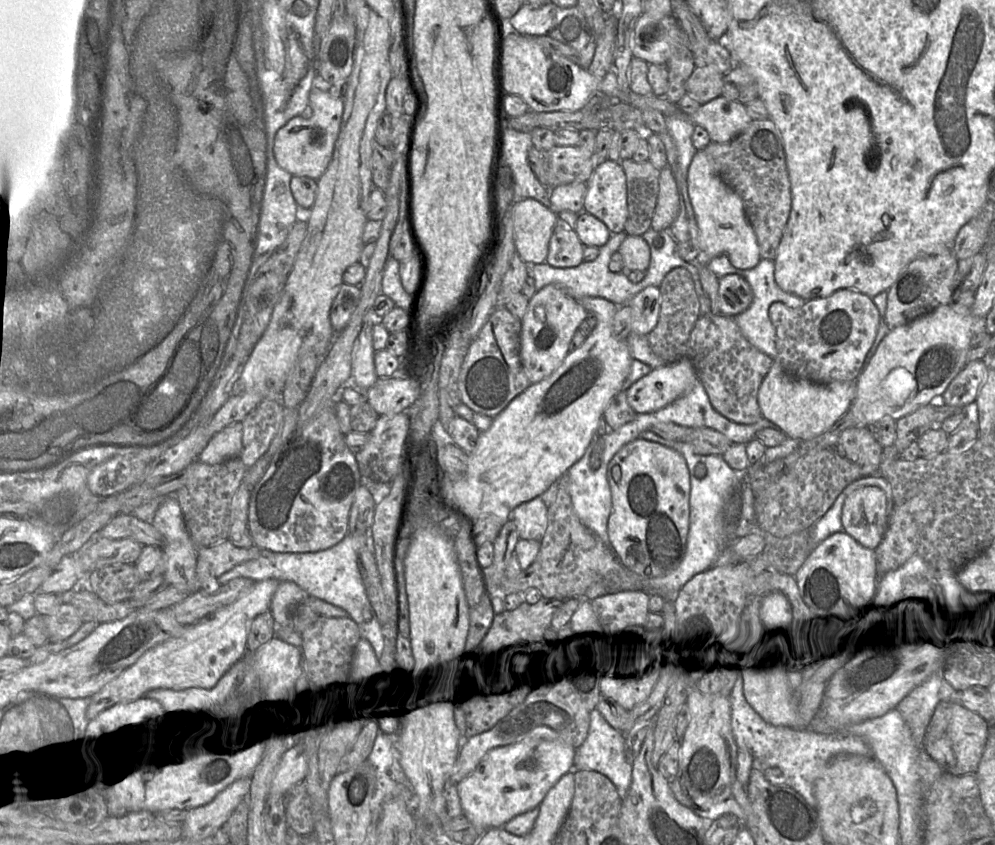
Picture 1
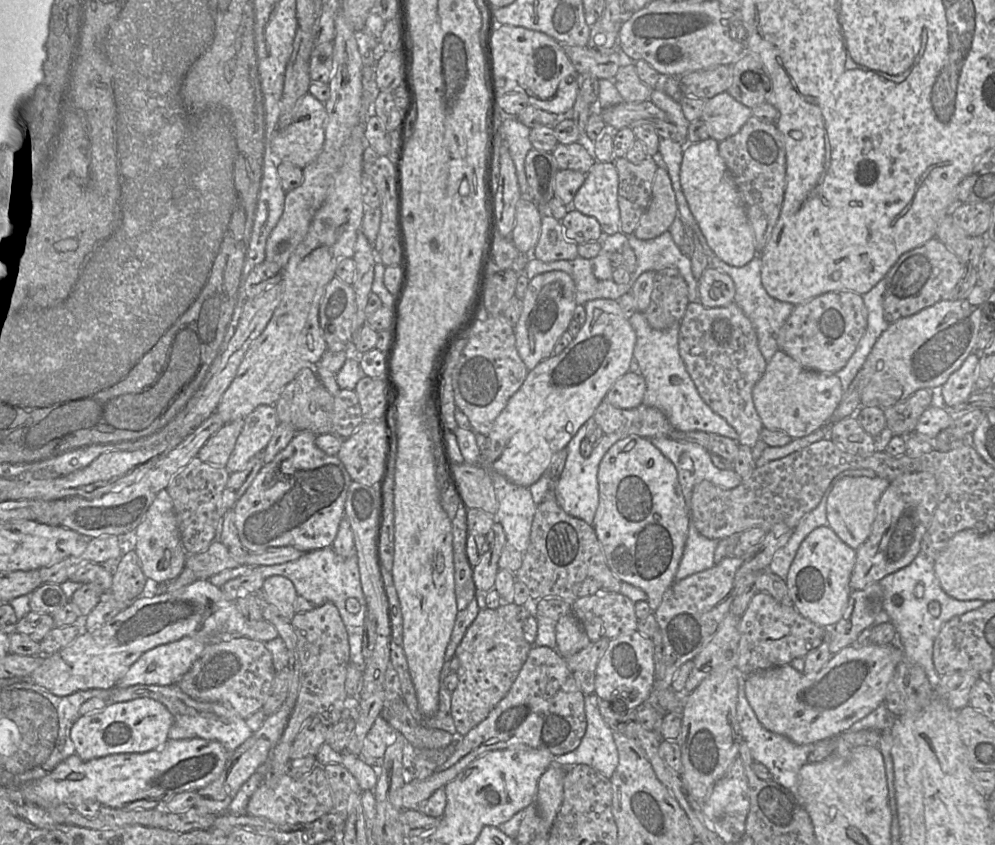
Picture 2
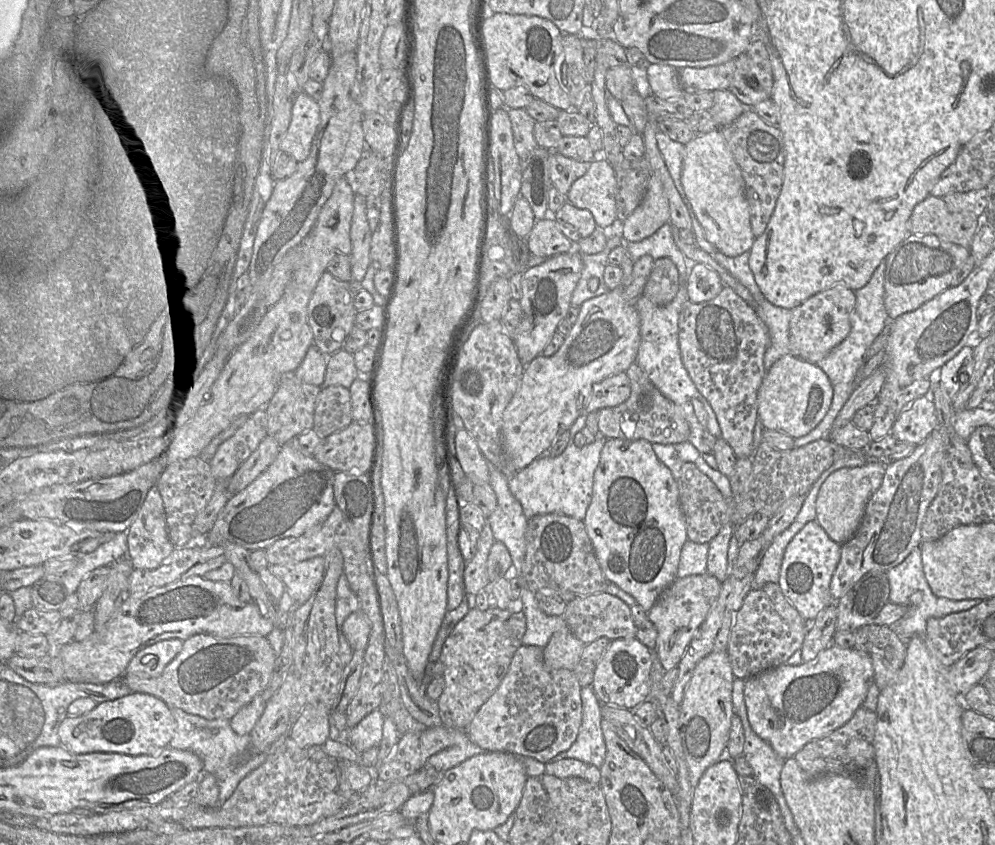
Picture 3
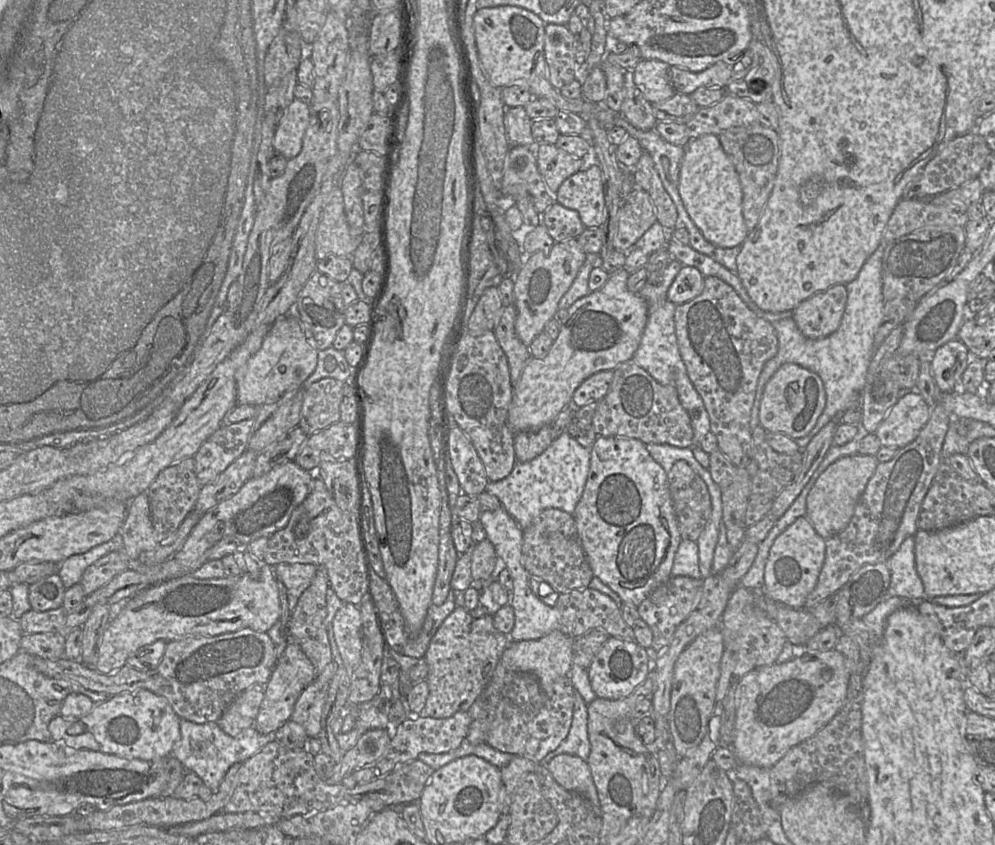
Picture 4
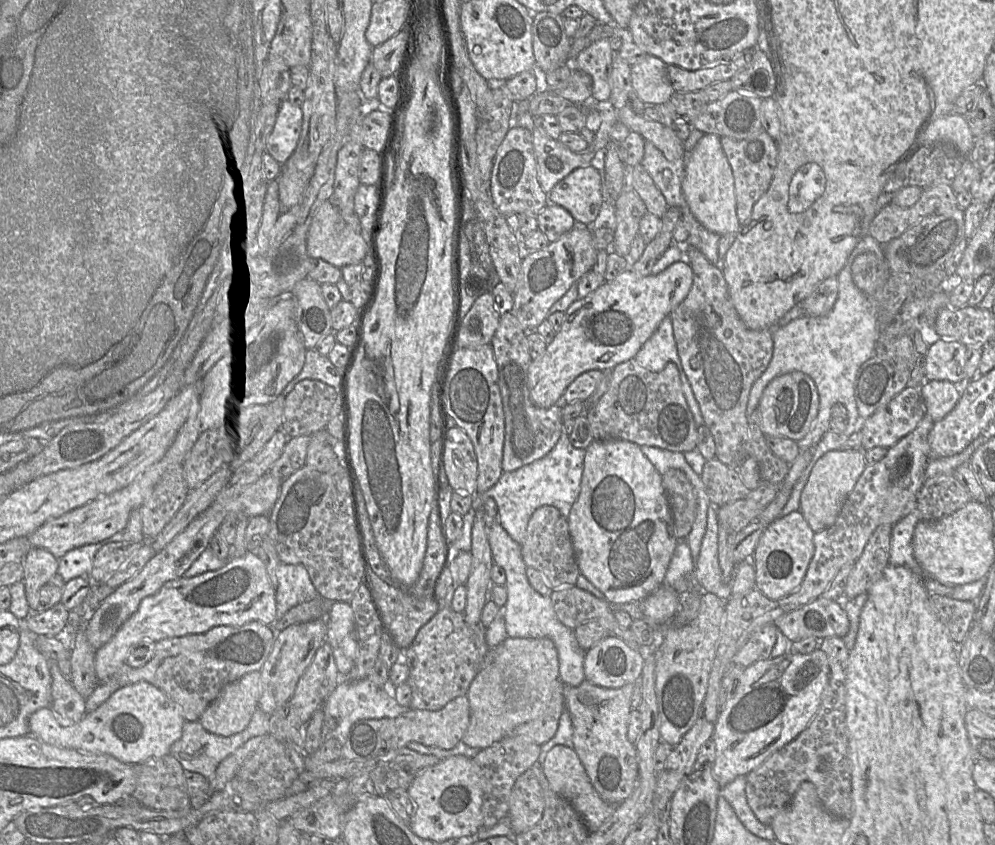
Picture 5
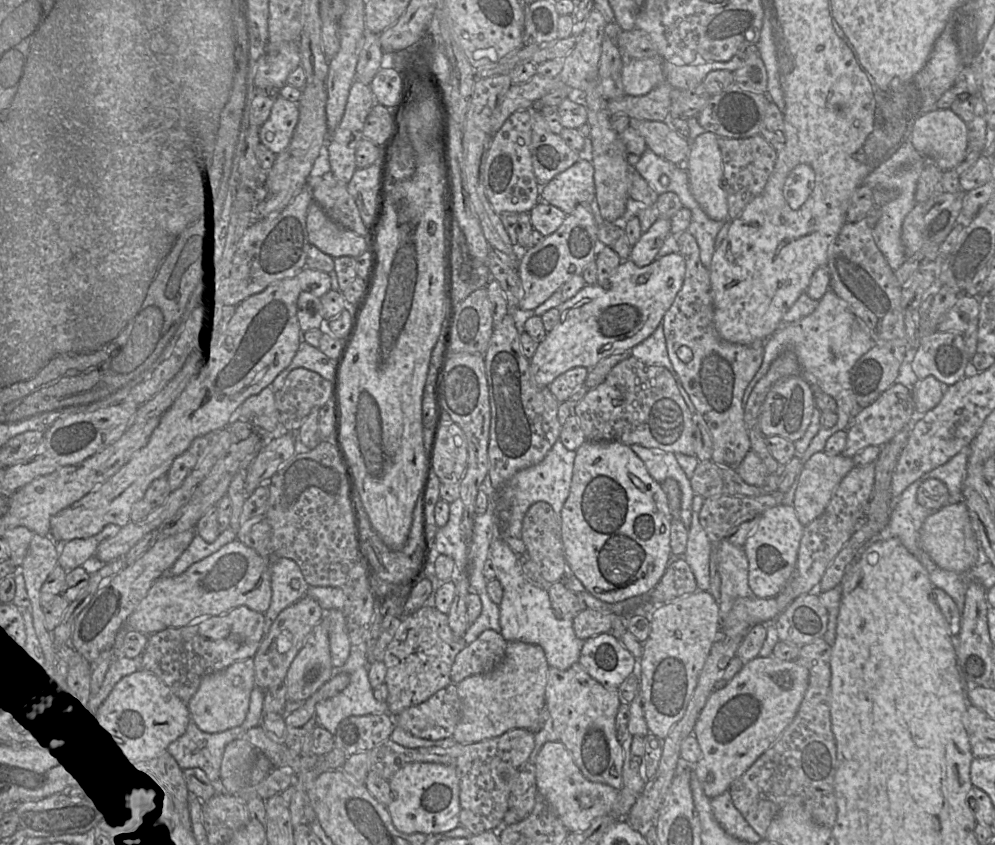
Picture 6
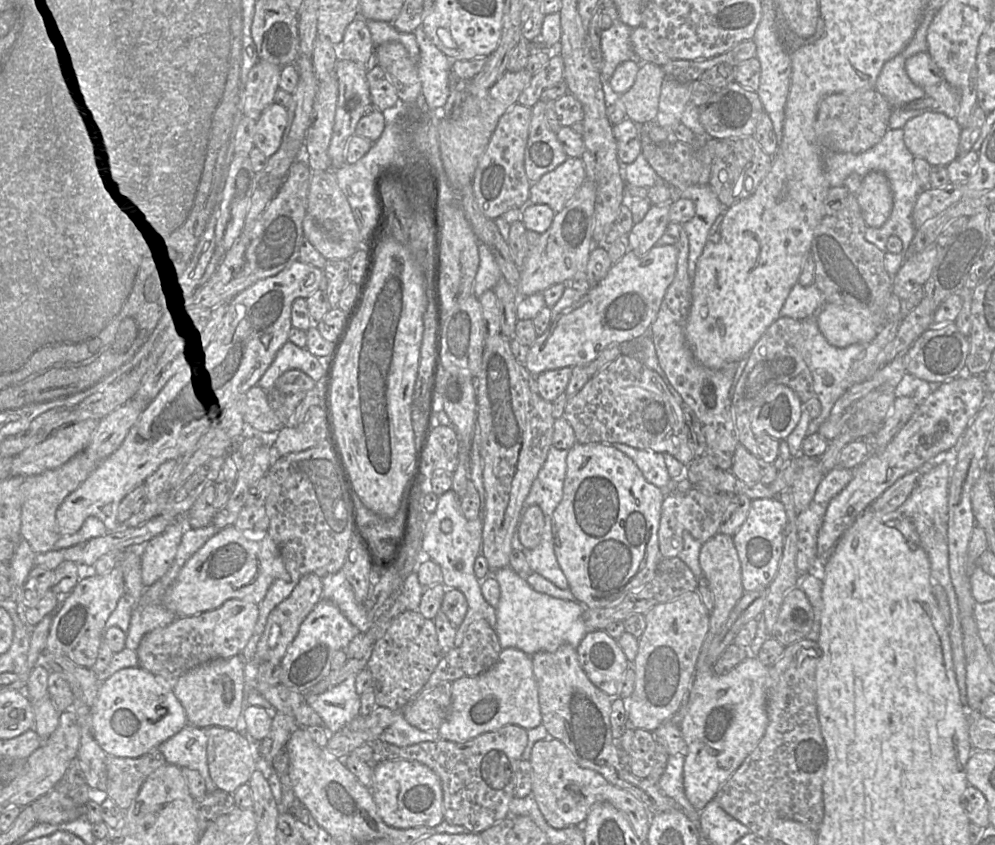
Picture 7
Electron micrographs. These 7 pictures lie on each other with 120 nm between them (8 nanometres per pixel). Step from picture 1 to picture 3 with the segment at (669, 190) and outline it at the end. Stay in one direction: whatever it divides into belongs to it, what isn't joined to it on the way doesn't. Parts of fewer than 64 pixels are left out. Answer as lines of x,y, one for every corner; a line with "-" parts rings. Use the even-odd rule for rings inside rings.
653,174
641,203
620,223
620,236
625,243
640,242
669,223
669,220
669,201
661,180

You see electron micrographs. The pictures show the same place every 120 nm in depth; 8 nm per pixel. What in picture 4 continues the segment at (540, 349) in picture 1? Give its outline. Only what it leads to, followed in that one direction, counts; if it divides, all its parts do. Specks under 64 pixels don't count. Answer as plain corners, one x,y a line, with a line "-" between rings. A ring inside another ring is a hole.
576,238
555,243
549,251
540,251
525,257
514,277
514,305
517,309
515,330
527,347
544,331
546,323
553,319
559,301
569,290
587,257

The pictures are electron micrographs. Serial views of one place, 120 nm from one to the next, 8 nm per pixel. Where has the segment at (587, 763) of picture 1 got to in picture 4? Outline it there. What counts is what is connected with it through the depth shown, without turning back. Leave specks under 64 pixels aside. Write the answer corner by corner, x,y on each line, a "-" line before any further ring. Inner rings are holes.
574,689
575,703
573,718
567,737
552,752
548,753
540,762
545,765
559,754
572,754
587,761
591,744
588,736
588,704
584,698

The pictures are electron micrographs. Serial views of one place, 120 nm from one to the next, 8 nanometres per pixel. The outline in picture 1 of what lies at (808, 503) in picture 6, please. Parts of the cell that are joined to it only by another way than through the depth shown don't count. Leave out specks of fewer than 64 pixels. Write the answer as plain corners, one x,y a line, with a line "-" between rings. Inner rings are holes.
867,486
858,488
844,501
843,532
865,548
875,550
888,528
889,516
889,503
882,490

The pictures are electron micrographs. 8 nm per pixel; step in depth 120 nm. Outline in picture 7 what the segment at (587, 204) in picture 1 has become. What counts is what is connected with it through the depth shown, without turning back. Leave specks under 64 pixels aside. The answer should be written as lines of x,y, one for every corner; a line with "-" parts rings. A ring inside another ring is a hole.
568,157
530,186
529,203
548,205
555,213
569,203
587,179
581,158

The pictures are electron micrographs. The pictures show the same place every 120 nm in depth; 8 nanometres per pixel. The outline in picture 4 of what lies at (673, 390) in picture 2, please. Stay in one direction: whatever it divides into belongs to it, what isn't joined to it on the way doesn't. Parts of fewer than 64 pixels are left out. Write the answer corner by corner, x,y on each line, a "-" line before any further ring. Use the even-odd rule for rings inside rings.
672,259
664,271
661,282
658,284
646,282
638,293
647,303
648,318
640,345
632,360
660,384
671,385
676,388
680,403
688,412
691,419
694,431
694,446
699,446
703,437
708,432
711,432
710,419
704,402
693,386
685,363
680,355
674,318
677,305
667,298
668,289
682,267
683,265
678,260

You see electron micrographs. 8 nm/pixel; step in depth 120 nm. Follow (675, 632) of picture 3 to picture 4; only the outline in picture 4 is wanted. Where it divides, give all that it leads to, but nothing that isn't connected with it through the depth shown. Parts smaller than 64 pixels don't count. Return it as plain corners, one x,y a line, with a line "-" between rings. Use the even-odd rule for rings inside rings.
671,577
664,584
652,591
637,606
640,619
645,621
653,633
652,648
659,652
669,646
679,625
687,619
697,606
702,594
703,580
690,577

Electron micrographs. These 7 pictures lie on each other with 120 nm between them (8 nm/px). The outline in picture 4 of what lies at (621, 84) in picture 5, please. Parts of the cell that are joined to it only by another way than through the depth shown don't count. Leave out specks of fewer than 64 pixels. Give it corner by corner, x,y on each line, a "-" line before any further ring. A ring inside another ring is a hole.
632,70
624,71
624,99
619,113
634,127
643,131
655,130
658,123
653,105
634,83

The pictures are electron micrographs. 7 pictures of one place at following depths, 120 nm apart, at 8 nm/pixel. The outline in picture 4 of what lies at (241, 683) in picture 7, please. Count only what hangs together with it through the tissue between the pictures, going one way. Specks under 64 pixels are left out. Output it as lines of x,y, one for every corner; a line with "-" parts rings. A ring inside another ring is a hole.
255,684
240,693
217,719
217,725
231,737
254,725
265,695
265,685

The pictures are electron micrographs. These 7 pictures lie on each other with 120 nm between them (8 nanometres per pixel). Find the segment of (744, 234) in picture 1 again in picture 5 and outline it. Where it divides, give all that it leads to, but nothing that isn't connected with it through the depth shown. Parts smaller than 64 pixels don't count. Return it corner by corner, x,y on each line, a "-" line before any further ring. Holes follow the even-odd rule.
704,134
693,150
688,152
682,190
693,215
706,229
720,236
739,232
741,224
737,217
734,177
718,135

